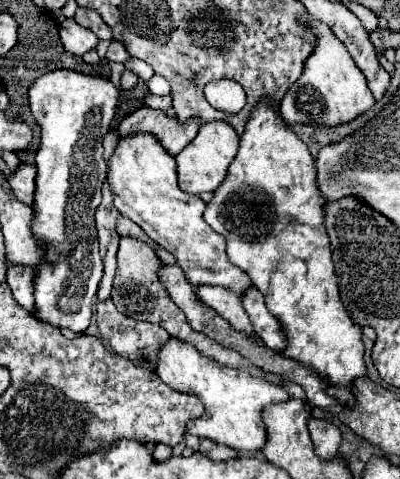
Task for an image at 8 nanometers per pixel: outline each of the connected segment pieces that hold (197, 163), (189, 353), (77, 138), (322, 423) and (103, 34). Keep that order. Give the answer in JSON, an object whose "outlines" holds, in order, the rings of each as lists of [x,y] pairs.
{"outlines":[[[[213,121],[213,123],[201,125],[195,139],[189,141],[185,149],[175,155],[179,187],[191,195],[213,193],[227,177],[227,167],[235,159],[237,149],[239,149],[239,135],[231,125],[227,125],[225,121]]],[[[169,339],[159,351],[159,361],[155,373],[175,391],[195,395],[205,405],[205,415],[187,423],[187,433],[195,437],[207,437],[215,443],[227,445],[239,453],[261,451],[267,443],[267,431],[263,425],[263,409],[267,405],[283,403],[289,399],[287,391],[265,379],[251,377],[245,371],[227,369],[225,365],[215,365],[215,361],[203,357],[193,345],[179,339]]],[[[57,69],[39,77],[29,89],[29,105],[35,121],[41,127],[41,147],[37,151],[37,191],[35,191],[35,223],[33,233],[47,245],[47,259],[35,273],[35,305],[37,317],[59,329],[83,333],[91,319],[91,301],[103,277],[103,261],[99,255],[99,239],[95,227],[95,211],[101,203],[101,187],[107,179],[107,165],[103,161],[103,137],[107,135],[115,109],[119,103],[119,89],[99,75],[85,75],[79,71]]],[[[309,417],[309,435],[315,445],[315,453],[321,459],[333,459],[341,445],[341,431],[329,421],[319,417]]],[[[79,9],[77,11],[77,17],[75,21],[87,29],[91,29],[99,39],[113,39],[113,33],[111,33],[111,27],[95,13],[95,11],[89,11],[89,9]]]]}

